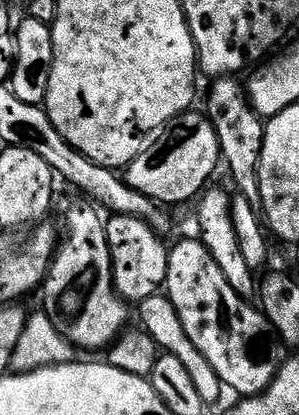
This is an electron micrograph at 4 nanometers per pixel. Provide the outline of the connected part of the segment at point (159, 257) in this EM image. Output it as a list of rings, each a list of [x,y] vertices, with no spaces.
[[[112,215],[106,223],[108,244],[112,254],[112,280],[116,293],[132,305],[139,305],[144,299],[157,294],[166,284],[169,244],[149,223],[129,215]]]

